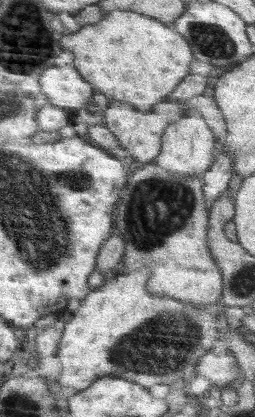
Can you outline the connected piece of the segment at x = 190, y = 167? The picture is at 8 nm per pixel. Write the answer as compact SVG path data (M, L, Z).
M190 108L186 110L184 117L168 126L163 135L162 149L154 162L160 168L164 168L164 171L182 174L182 176L194 176L198 172L207 172L210 168L212 158L214 158L214 154L212 154L214 148L216 148L216 142L214 142L210 128L206 126L200 112L195 108Z

